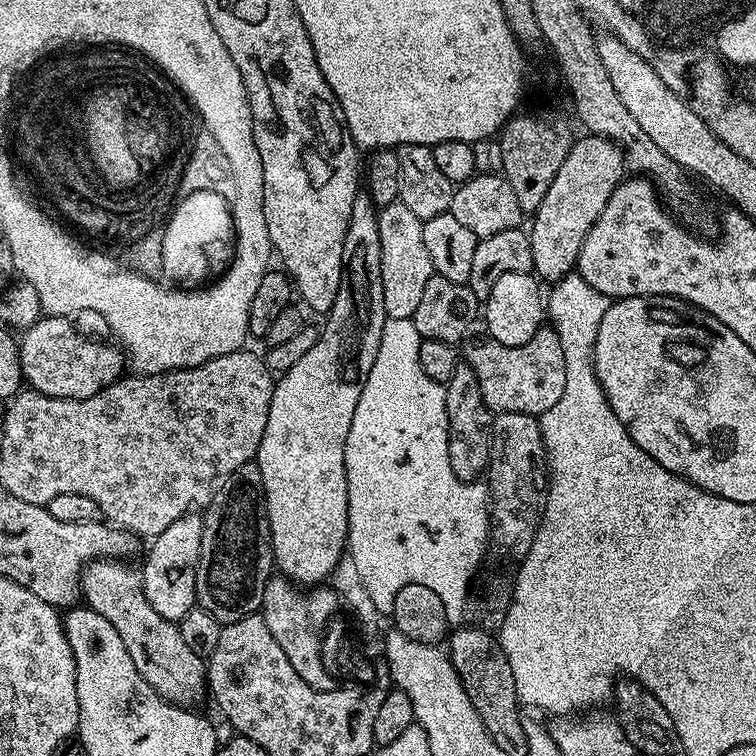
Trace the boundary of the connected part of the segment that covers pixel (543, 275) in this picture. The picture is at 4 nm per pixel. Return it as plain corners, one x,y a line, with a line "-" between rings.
584,134
581,137
573,143
570,154
566,154
566,162
562,162
558,174
554,174
554,182
550,182
542,206
538,206
531,217
529,242
533,248
534,272
544,282
560,280
575,269
590,226
594,226
602,210
606,210
610,194
614,194
626,176
624,153
615,142
605,136

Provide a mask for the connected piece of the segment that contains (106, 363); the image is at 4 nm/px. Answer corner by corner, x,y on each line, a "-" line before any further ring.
44,314
23,329
18,340
20,375
31,391
54,398
81,400
98,394
125,375
125,353
115,343
99,344
98,341
83,336
72,322
67,316

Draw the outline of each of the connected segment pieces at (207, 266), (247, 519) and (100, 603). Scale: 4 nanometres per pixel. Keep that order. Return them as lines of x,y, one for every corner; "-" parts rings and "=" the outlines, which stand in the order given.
200,188
180,201
162,230
164,276
184,282
186,286
196,286
211,279
212,274
219,275
231,261
234,254
234,216
227,197
214,190
=
256,463
243,464
217,487
212,501
202,512
204,525
200,539
200,557
196,567
196,602
205,608
221,625
233,624
242,618
259,613
262,594
274,575
272,539
268,525
268,511
264,505
262,474
=
102,559
85,564
80,574
83,603
118,630
118,638
122,638
122,646
126,646
138,674
146,678
148,685
163,700
181,706
196,706
208,692
205,657
193,654
186,647
179,623
162,618
162,614
150,606
142,586
140,568
131,568
130,565
122,560

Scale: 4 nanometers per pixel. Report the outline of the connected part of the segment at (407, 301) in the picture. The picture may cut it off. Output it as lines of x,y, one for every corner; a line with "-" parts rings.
399,202
381,207
378,212
378,238
382,242
380,266
382,268
382,298
388,318
412,319
418,302
426,291
426,282
434,275
430,250
424,241
424,221

